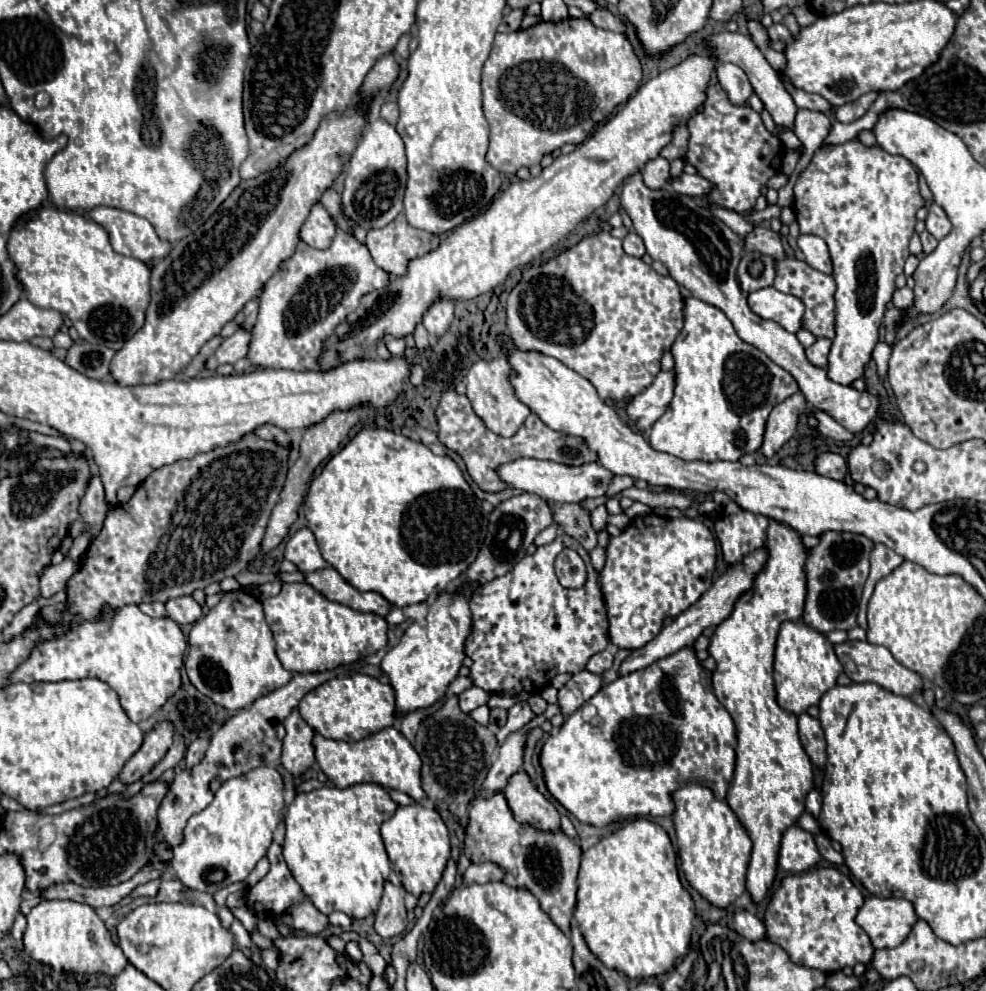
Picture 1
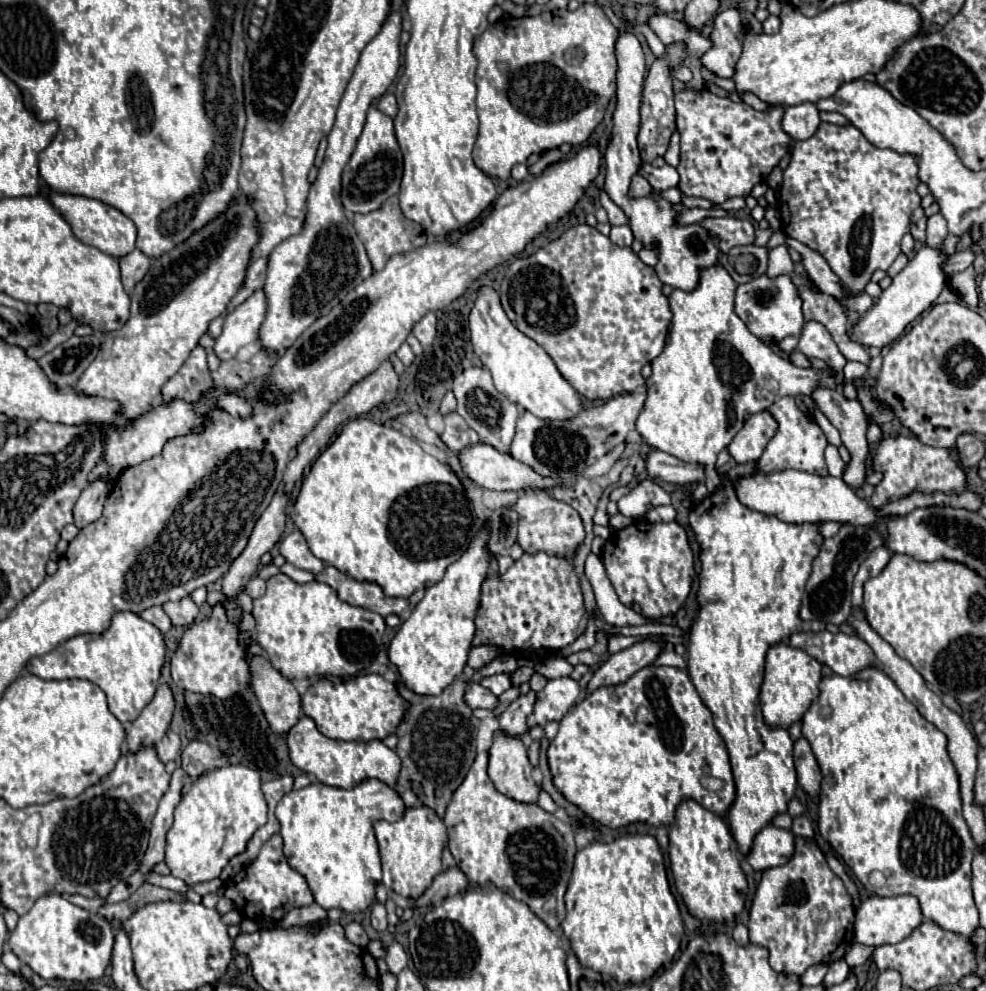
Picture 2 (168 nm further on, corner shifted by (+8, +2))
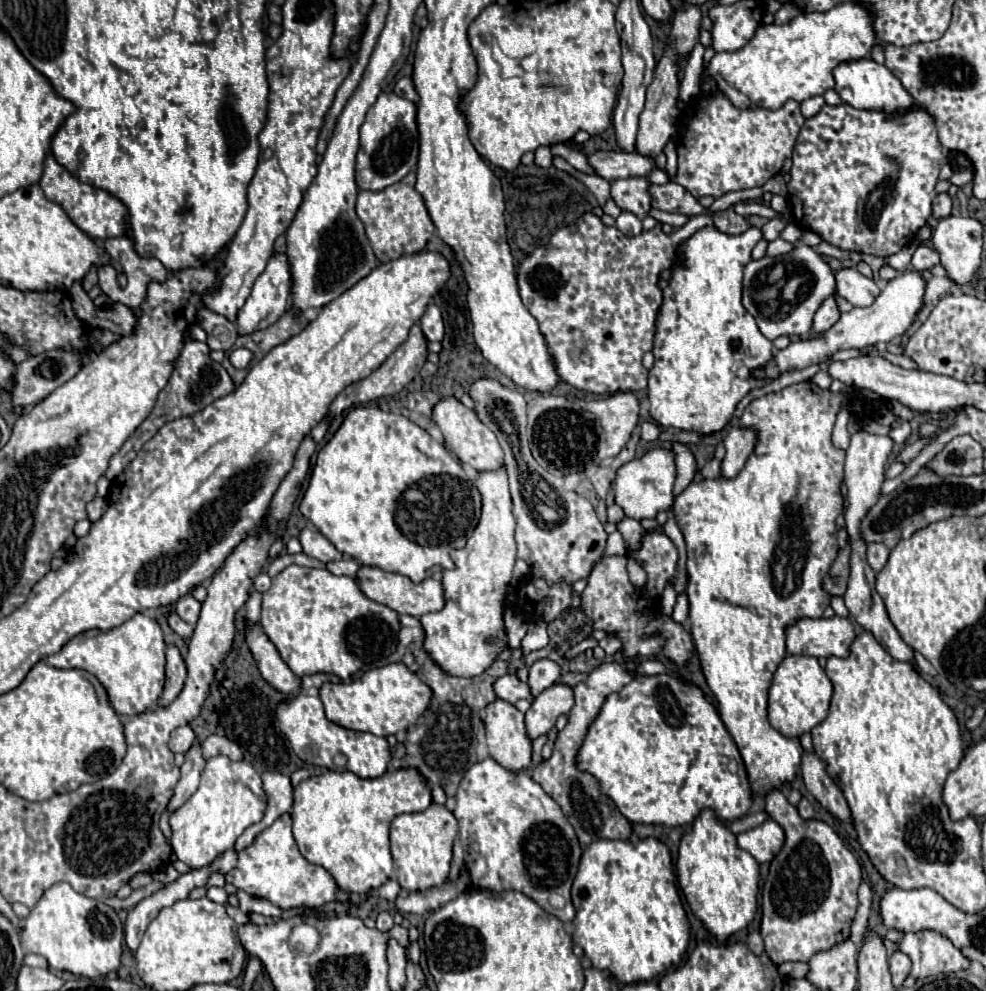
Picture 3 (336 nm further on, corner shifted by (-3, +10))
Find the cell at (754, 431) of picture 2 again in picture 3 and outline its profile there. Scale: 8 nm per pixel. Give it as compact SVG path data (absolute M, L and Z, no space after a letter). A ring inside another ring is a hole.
M733 423L729 435L723 439L725 445L725 457L721 461L721 475L725 479L733 479L745 465L747 457L753 453L757 433L751 429L741 429L737 423Z

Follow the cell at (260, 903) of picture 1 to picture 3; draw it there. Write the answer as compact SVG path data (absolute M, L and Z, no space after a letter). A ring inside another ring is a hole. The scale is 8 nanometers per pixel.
M281 815L267 831L261 831L255 837L251 847L239 851L239 863L225 875L225 881L233 883L237 889L243 889L249 895L271 901L281 909L293 907L319 907L329 901L335 901L337 883L327 869L321 865L309 863L297 849L297 843L291 833L291 815Z

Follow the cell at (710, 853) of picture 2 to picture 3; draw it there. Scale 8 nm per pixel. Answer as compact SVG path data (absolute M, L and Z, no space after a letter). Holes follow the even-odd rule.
M709 809L693 821L691 833L681 839L677 881L689 909L718 943L726 943L733 933L749 927L757 913L759 865L737 845L735 835Z

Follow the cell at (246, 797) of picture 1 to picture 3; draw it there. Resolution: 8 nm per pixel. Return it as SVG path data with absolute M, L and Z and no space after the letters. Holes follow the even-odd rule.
M217 755L207 761L205 771L201 773L201 785L199 789L179 807L171 813L169 825L171 825L171 847L177 859L187 863L189 867L205 867L209 865L217 855L231 849L235 845L235 839L253 823L257 823L263 817L265 811L265 791L259 773L247 763L247 761L231 761L225 755Z

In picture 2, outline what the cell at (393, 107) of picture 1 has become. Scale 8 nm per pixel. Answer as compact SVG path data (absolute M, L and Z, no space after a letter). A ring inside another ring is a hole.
M392 93L382 95L382 97L378 99L376 107L378 107L384 115L388 115L388 117L394 117L394 115L396 115L396 111L398 111L398 107L396 107L396 97L394 97Z

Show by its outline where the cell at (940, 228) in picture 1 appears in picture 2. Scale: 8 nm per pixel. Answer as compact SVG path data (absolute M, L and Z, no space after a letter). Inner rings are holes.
M940 213L936 215L930 215L928 217L928 227L926 227L926 243L932 245L932 247L940 247L944 237L946 237L948 229L946 229L946 223L944 223L944 217Z

